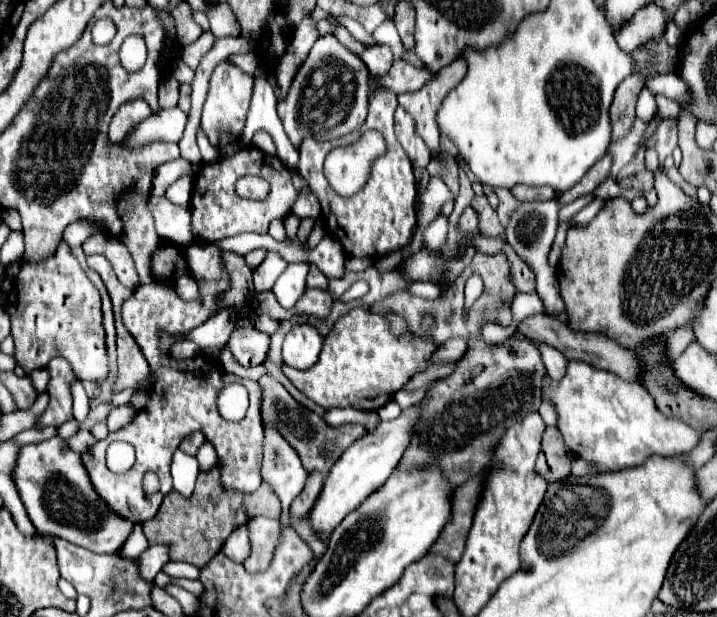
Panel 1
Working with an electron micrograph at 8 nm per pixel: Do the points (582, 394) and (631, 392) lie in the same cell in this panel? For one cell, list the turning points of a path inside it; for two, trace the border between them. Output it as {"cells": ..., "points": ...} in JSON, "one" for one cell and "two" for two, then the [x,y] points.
{"cells":"one","points":[[610,388]]}

